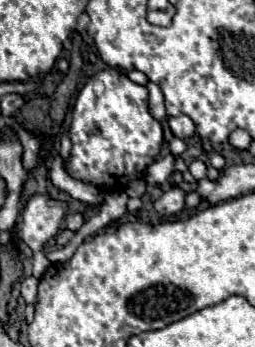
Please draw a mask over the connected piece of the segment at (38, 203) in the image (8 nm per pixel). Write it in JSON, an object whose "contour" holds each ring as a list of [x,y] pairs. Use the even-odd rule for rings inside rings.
{"contour":[[[35,194],[29,197],[21,211],[21,241],[33,251],[32,275],[38,279],[51,265],[43,247],[59,231],[65,209],[65,203],[55,201],[48,194]]]}

